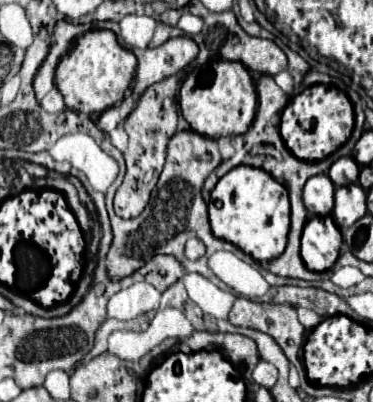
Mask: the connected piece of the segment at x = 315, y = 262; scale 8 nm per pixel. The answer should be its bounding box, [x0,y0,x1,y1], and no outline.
[301,216,343,272]

